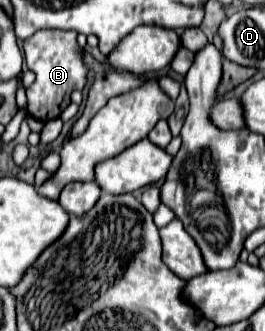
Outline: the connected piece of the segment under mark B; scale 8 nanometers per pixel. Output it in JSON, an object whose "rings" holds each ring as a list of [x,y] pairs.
{"rings":[[[40,30],[32,38],[24,40],[26,64],[36,72],[36,80],[26,88],[28,112],[40,122],[54,120],[70,104],[70,94],[82,90],[88,80],[88,68],[82,60],[82,48],[76,42],[76,32],[72,30]]]}

